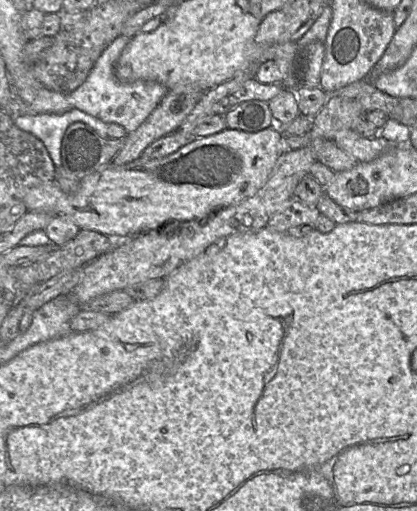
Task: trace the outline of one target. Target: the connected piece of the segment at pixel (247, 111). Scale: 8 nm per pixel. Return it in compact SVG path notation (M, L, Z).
M245 101L224 115L230 129L258 132L274 125L274 119L267 102Z

